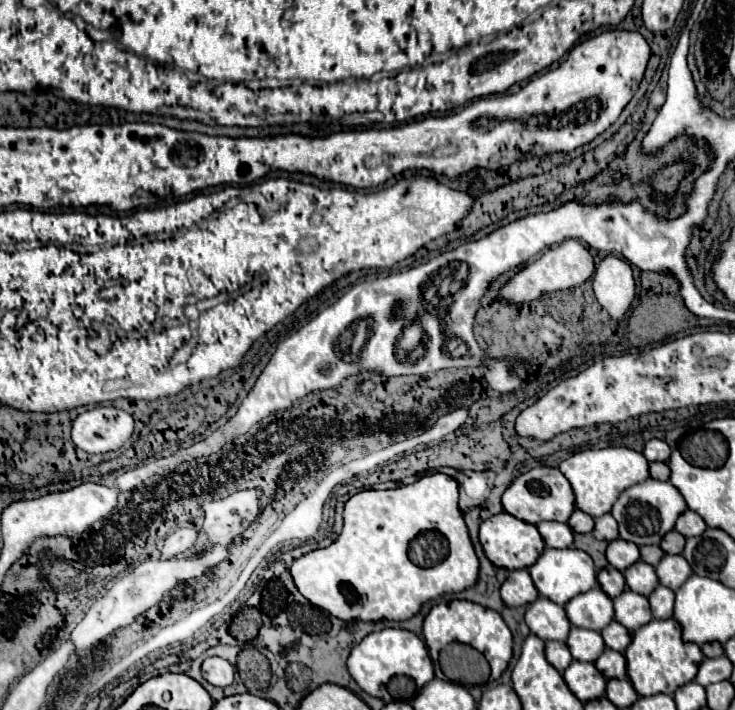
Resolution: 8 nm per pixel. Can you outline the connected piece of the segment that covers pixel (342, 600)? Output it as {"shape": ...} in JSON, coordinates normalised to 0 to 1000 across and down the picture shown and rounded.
{"shape":[[[582,668],[582,670],[574,670],[569,673],[563,682],[555,682],[555,685],[541,685],[541,687],[531,687],[531,690],[509,690],[509,687],[501,687],[501,690],[490,690],[484,693],[468,713],[468,744],[463,749],[463,755],[444,772],[435,772],[435,775],[424,775],[408,786],[403,786],[395,797],[395,806],[397,806],[397,814],[403,820],[403,828],[408,831],[408,837],[427,854],[449,862],[452,868],[463,870],[463,873],[476,877],[483,875],[501,875],[512,876],[518,873],[555,873],[561,870],[563,865],[571,862],[574,851],[582,848],[582,845],[590,845],[596,839],[604,839],[604,837],[615,837],[615,834],[626,834],[626,831],[634,831],[639,825],[648,823],[648,814],[650,814],[650,783],[642,772],[642,763],[639,763],[639,755],[637,755],[637,746],[634,746],[634,738],[631,738],[631,730],[629,730],[629,721],[623,718],[623,682],[618,673],[612,673],[610,668]]]}

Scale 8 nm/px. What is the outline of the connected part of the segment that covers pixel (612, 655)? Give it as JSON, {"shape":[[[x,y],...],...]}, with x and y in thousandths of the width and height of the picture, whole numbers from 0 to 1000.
{"shape":[[[822,915],[819,924],[808,932],[808,938],[824,952],[824,955],[852,955],[852,932],[849,921],[838,915]]]}

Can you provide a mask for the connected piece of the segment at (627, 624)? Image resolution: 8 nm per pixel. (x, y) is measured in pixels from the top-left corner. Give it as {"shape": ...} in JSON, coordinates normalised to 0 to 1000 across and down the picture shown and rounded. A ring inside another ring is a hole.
{"shape":[[[852,828],[844,839],[835,842],[835,870],[857,890],[868,887],[887,873],[882,842]]]}

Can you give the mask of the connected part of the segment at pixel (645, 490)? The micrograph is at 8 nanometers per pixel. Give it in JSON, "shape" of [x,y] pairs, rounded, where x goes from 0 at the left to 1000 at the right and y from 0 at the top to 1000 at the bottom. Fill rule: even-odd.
{"shape":[[[882,673],[865,685],[857,685],[844,696],[838,710],[833,713],[833,727],[844,741],[846,761],[863,763],[865,769],[879,769],[879,766],[895,766],[903,758],[903,752],[917,744],[920,730],[931,718],[933,718],[933,707],[922,693],[922,687],[917,687],[912,679]]]}

